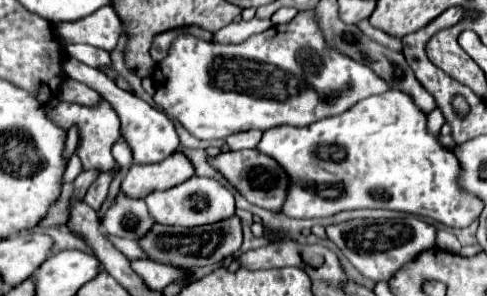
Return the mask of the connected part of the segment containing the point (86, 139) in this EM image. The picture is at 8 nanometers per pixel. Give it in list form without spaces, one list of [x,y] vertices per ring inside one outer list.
[[[101,99],[95,105],[79,105],[79,103],[59,103],[57,109],[47,109],[47,115],[59,123],[59,127],[69,129],[73,123],[79,127],[79,137],[81,145],[77,149],[77,155],[81,157],[83,169],[99,169],[99,171],[111,171],[115,169],[115,161],[111,155],[111,147],[119,141],[121,137],[121,123],[115,113],[115,109],[109,105],[109,101]]]

